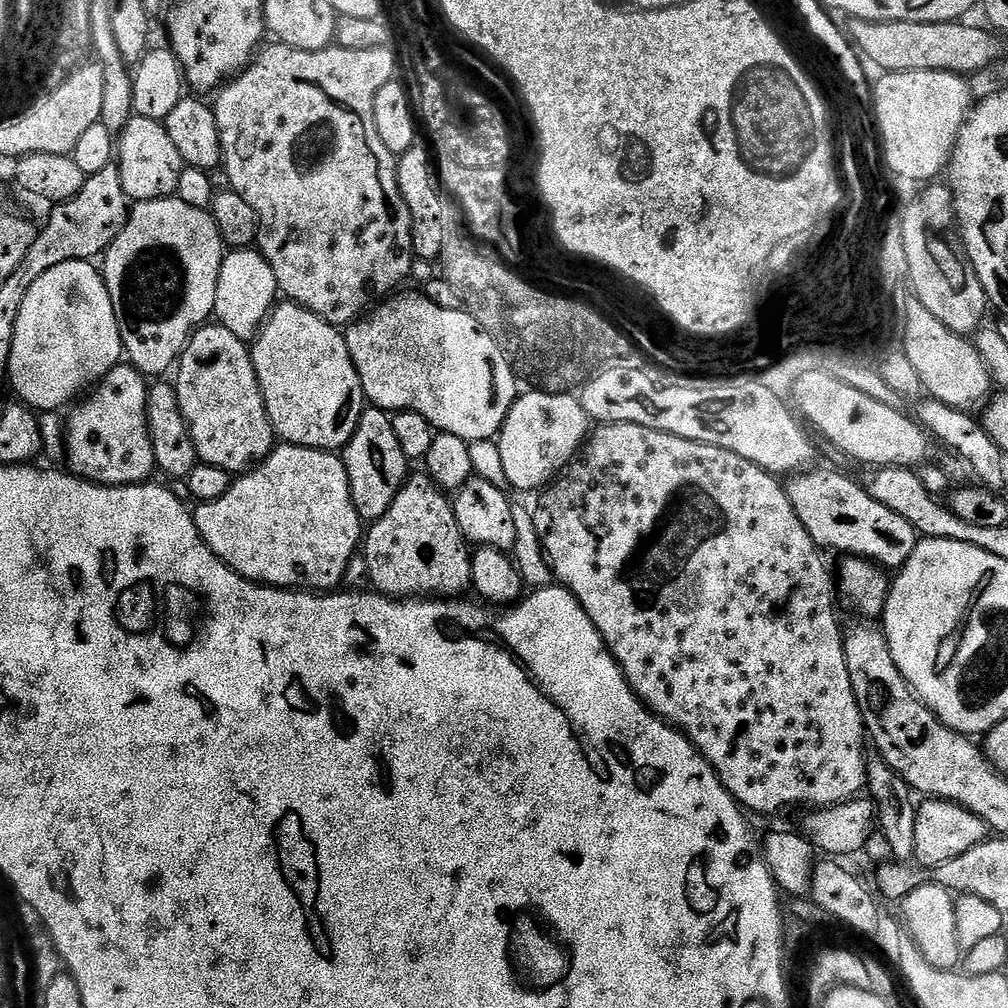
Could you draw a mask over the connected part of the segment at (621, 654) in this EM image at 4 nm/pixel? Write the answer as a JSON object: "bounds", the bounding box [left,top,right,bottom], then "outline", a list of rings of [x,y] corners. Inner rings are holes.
{"bounds":[533,422,869,813],"outline":[[[630,422],[621,424],[600,424],[599,427],[589,435],[585,445],[580,449],[575,460],[539,493],[540,501],[534,505],[533,524],[537,528],[537,536],[540,539],[544,554],[554,573],[555,579],[563,587],[568,588],[574,598],[590,614],[590,622],[602,634],[606,646],[612,651],[612,656],[620,663],[624,671],[624,677],[628,679],[628,685],[636,691],[636,696],[651,710],[654,715],[662,720],[667,720],[674,728],[679,728],[687,736],[688,741],[694,745],[703,756],[708,759],[709,764],[718,774],[720,781],[726,786],[726,790],[736,803],[743,806],[749,813],[752,812],[780,812],[783,808],[792,808],[795,804],[805,804],[805,809],[819,810],[822,808],[833,808],[836,804],[846,804],[849,800],[857,799],[865,791],[867,782],[867,768],[869,761],[864,758],[864,744],[866,748],[866,729],[864,719],[858,710],[858,698],[854,698],[854,686],[850,682],[850,670],[846,670],[846,654],[844,653],[845,633],[840,632],[840,620],[836,617],[836,600],[834,595],[834,576],[828,573],[824,565],[821,549],[817,548],[812,540],[812,535],[802,526],[798,514],[794,514],[794,506],[788,497],[788,489],[783,483],[779,484],[777,477],[760,468],[754,462],[734,454],[730,450],[722,450],[718,446],[703,444],[697,440],[678,438],[674,434],[666,434],[662,430],[650,430],[646,426],[638,426]]]}

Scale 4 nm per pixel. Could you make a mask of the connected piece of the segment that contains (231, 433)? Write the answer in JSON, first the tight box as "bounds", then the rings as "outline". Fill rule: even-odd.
{"bounds":[174,322,274,474],"outline":[[[208,322],[197,328],[192,333],[188,347],[180,355],[174,383],[178,406],[182,406],[182,414],[194,438],[197,457],[203,463],[218,466],[233,474],[244,474],[271,454],[274,447],[272,423],[268,421],[268,411],[260,393],[249,345],[240,340],[238,334],[230,334],[230,330],[226,330],[219,322]]]}

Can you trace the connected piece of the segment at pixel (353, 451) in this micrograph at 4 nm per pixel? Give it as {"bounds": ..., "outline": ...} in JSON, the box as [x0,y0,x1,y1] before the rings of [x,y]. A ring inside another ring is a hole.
{"bounds":[342,407,410,521],"outline":[[[365,407],[363,414],[358,418],[356,433],[342,449],[342,459],[350,482],[352,501],[361,521],[380,520],[382,514],[390,510],[390,502],[394,502],[394,498],[402,490],[404,481],[410,475],[410,469],[408,469],[410,461],[406,454],[402,454],[402,446],[398,446],[392,416],[382,408]]]}

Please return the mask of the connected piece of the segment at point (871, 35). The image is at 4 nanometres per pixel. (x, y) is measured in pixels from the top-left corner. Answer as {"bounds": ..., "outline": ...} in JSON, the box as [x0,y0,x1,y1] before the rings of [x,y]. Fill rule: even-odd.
{"bounds":[846,18,1006,78],"outline":[[[852,18],[847,23],[846,32],[851,43],[869,65],[877,64],[881,73],[955,72],[957,76],[972,78],[975,72],[991,64],[992,67],[999,65],[1006,56],[1005,41],[995,31],[987,27],[971,28],[964,24],[968,22],[880,22]]]}

